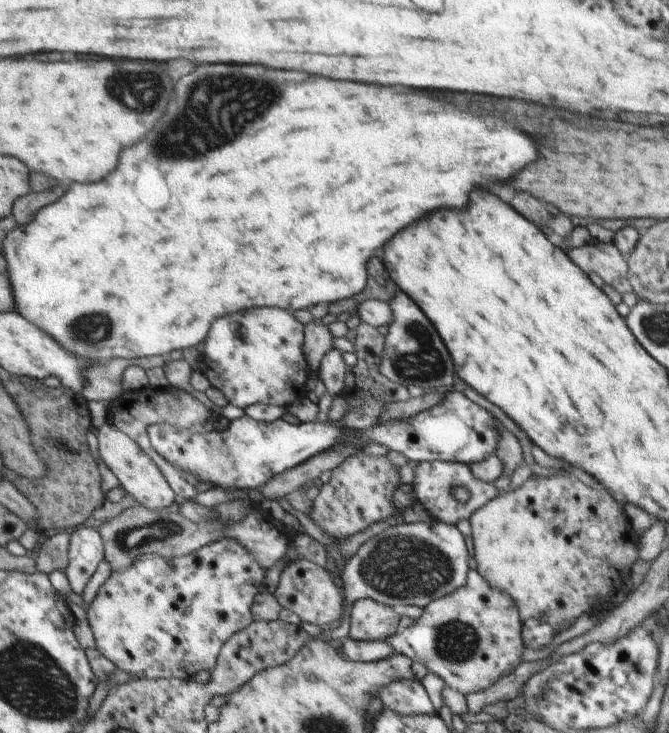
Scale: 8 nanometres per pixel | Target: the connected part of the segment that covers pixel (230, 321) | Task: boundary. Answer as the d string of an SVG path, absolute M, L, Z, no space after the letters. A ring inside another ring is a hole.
M254 308L246 314L234 314L218 320L214 330L205 342L202 371L214 387L225 392L230 402L245 409L253 404L267 404L288 407L302 396L304 382L308 378L308 364L302 354L302 340L305 340L305 326L302 326L290 312L278 308Z

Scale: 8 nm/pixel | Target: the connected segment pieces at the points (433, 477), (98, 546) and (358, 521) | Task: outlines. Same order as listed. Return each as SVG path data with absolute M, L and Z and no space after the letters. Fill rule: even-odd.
M442 460L412 462L411 465L414 469L414 479L411 486L416 502L422 503L435 521L441 521L444 524L457 525L461 520L469 521L472 514L480 506L489 503L500 493L494 486L494 482L481 480L473 472L472 465ZM454 486L464 486L470 492L470 498L466 502L456 500L454 494L452 494Z
M78 528L73 532L70 544L70 566L67 576L71 581L73 592L83 596L86 586L96 574L98 566L106 560L106 546L100 530Z
M362 449L356 454L348 456L344 462L332 471L332 479L315 501L315 508L307 514L314 524L330 534L336 542L350 540L350 536L362 536L362 532L370 532L374 524L386 521L387 517L398 512L398 488L402 488L402 468L388 460L385 456L380 458L366 454Z

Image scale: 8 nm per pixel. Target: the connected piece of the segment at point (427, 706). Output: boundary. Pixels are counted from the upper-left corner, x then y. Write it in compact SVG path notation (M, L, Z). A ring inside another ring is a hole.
M396 680L380 688L380 700L400 716L438 716L419 680Z

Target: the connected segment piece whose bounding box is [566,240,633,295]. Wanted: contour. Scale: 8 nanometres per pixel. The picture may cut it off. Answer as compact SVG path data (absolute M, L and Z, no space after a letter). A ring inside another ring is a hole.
M592 240L580 248L568 248L569 257L585 272L596 272L605 284L620 293L632 293L628 259L614 241L604 244Z

